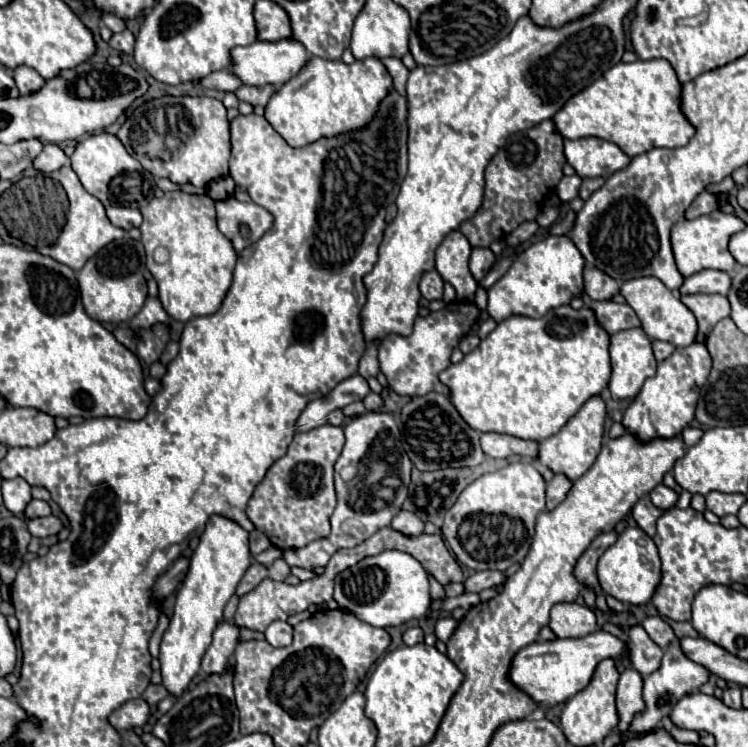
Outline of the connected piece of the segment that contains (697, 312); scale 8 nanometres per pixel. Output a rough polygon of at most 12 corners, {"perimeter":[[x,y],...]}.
{"perimeter":[[723,295],[681,299],[695,315],[697,343],[731,313]]}

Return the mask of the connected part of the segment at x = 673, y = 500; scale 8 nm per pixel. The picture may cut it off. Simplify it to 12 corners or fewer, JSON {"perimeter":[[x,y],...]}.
{"perimeter":[[665,485],[649,493],[653,505],[663,511],[677,505],[677,495]]}

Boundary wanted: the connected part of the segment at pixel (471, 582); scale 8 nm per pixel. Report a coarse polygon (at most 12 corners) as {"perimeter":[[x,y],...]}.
{"perimeter":[[479,571],[463,581],[465,593],[501,585],[501,571]]}

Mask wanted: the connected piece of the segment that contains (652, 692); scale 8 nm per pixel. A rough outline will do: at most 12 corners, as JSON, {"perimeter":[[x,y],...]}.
{"perimeter":[[671,643],[659,671],[645,679],[649,729],[681,697],[697,693],[711,671]]}

